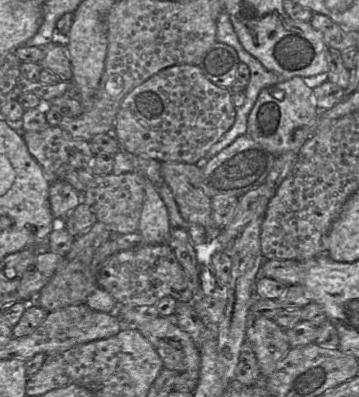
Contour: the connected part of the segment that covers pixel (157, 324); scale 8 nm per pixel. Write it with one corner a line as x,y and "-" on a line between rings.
154,315
136,329
154,346
164,368
179,373
199,371
201,357
198,347
172,318

